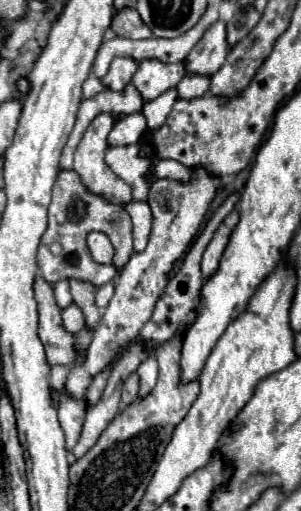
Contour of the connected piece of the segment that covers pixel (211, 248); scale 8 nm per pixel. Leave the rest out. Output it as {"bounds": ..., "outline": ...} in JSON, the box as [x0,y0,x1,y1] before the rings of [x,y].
{"bounds":[202,211,238,279],"outline":[[[232,211],[232,213],[228,213],[228,217],[224,217],[220,227],[216,229],[216,233],[214,233],[210,245],[206,247],[204,257],[202,257],[202,275],[204,275],[204,279],[208,279],[218,269],[218,261],[220,261],[220,257],[222,257],[226,245],[228,245],[230,233],[236,227],[236,223],[238,223],[238,211]]]}

